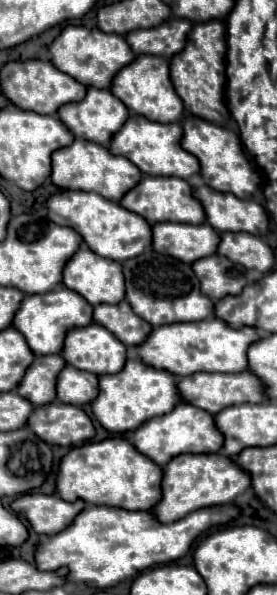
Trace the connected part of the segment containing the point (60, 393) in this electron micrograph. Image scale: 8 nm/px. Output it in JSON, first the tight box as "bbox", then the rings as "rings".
{"bbox":[57,366,97,406],"rings":[[[65,366],[57,376],[57,398],[65,404],[83,406],[97,396],[97,376]]]}

